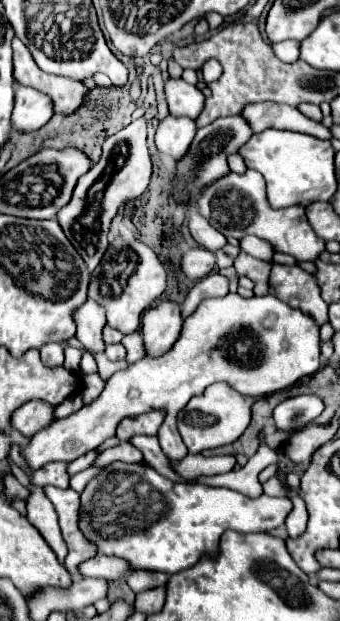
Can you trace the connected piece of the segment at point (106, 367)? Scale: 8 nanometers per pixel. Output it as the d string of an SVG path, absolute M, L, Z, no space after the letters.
M91 352L91 354L95 356L95 362L97 362L97 366L99 366L99 374L101 374L101 378L103 378L103 380L111 378L115 372L125 370L125 368L129 366L125 360L117 360L117 362L107 360L107 356L105 356L103 352Z

